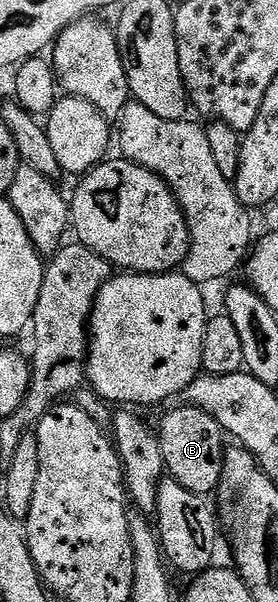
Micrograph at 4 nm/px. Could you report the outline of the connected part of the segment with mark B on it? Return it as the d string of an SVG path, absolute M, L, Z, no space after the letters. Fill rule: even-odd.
M180 404L164 416L163 423L157 426L157 433L166 473L175 478L181 488L189 488L189 492L214 495L219 488L225 453L225 435L217 420L201 408Z

